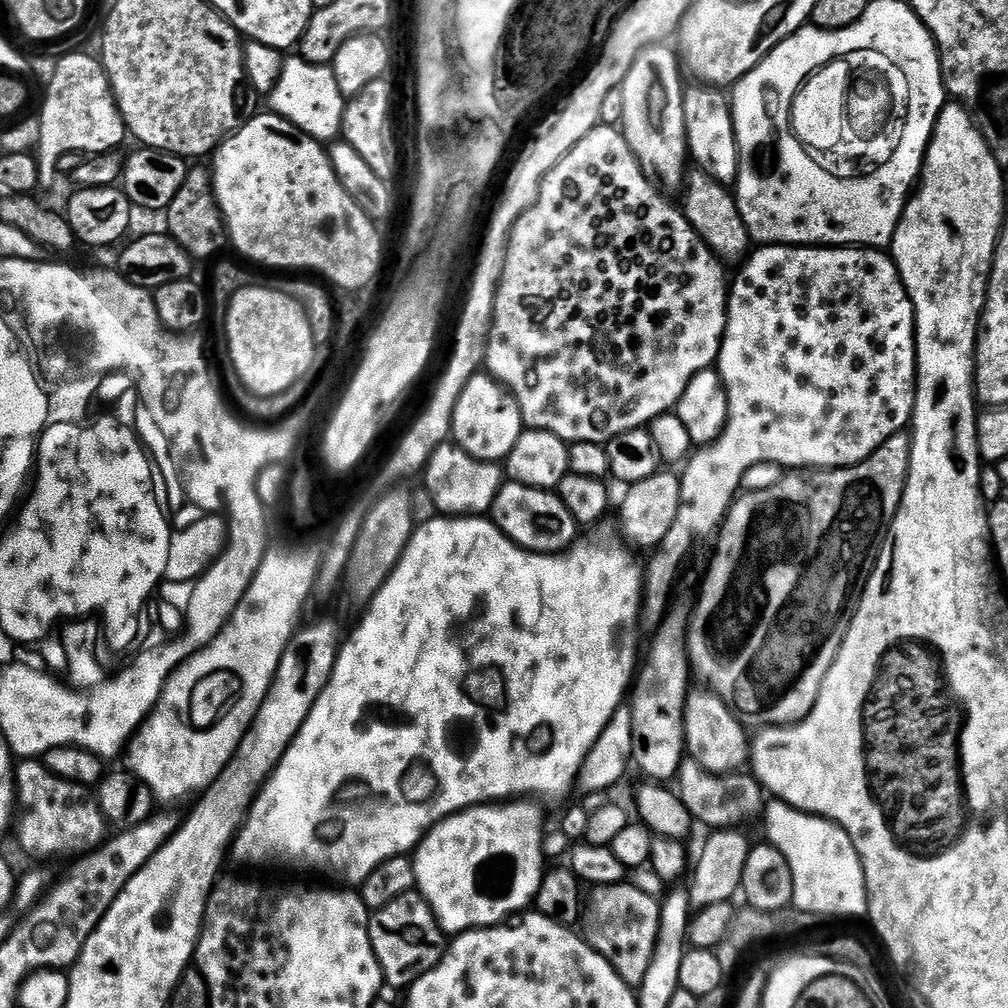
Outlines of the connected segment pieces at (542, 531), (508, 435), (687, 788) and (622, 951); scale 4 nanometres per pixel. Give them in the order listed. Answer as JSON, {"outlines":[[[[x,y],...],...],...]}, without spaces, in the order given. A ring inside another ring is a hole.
{"outlines":[[[[515,482],[501,483],[498,494],[492,503],[490,519],[492,523],[497,524],[519,548],[526,548],[529,552],[546,552],[549,554],[562,552],[573,540],[577,539],[578,536],[576,520],[570,514],[570,510],[566,510],[566,506],[561,502],[560,497],[556,495],[555,491],[546,488],[531,488],[525,484]]],[[[477,374],[469,378],[452,415],[451,439],[466,454],[479,460],[503,461],[514,450],[520,433],[526,425],[518,402],[508,393],[504,385],[487,374]]],[[[686,758],[680,763],[678,773],[678,795],[681,802],[690,810],[693,821],[702,823],[708,830],[739,829],[740,824],[761,819],[766,793],[755,775],[744,774],[706,774],[698,761]]],[[[631,882],[623,884],[602,884],[591,889],[592,897],[587,897],[586,907],[582,912],[582,935],[588,945],[620,975],[629,986],[636,986],[641,983],[644,972],[648,968],[649,960],[656,942],[656,935],[659,932],[661,901],[650,894],[642,894]]]]}

